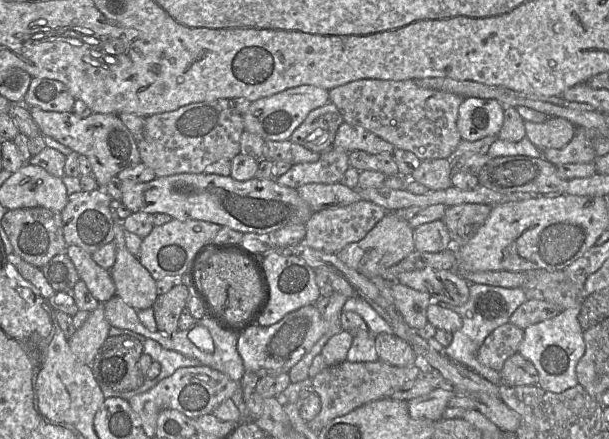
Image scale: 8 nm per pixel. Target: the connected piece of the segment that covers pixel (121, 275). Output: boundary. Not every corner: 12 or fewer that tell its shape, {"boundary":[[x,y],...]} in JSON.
{"boundary":[[113,204],[116,296],[137,311],[158,297],[156,281],[127,250]]}

